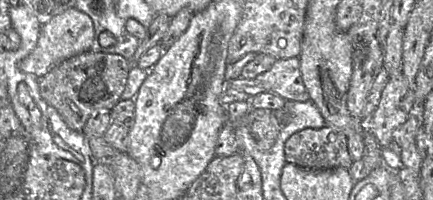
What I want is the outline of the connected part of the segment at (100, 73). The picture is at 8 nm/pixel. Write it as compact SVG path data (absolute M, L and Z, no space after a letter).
M89 50L64 60L39 77L40 95L57 110L70 129L83 132L86 122L95 112L111 110L121 100L133 66L132 60L121 55Z

